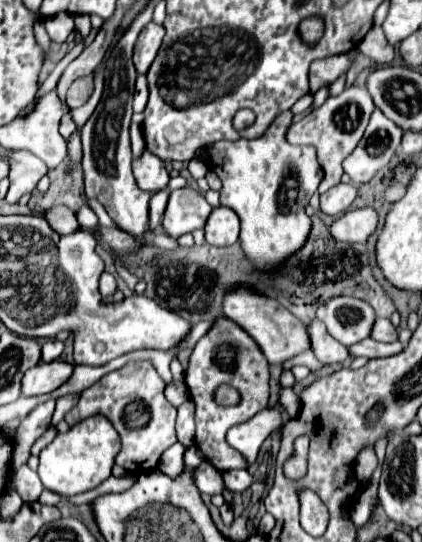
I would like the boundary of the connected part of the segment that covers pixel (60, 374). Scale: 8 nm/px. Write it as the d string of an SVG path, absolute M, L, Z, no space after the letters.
M65 360L41 362L33 370L25 372L21 380L21 392L23 396L43 396L55 392L61 384L67 382L71 372L73 372L73 364Z

